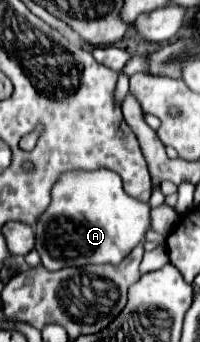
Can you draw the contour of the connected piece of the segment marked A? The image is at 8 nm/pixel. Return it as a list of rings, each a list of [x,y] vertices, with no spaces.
[[[111,170],[63,172],[55,186],[51,188],[51,202],[47,210],[35,222],[35,250],[41,256],[41,264],[47,270],[61,270],[67,266],[87,266],[87,264],[119,264],[145,236],[151,228],[149,204],[139,202],[123,190],[119,174]]]

